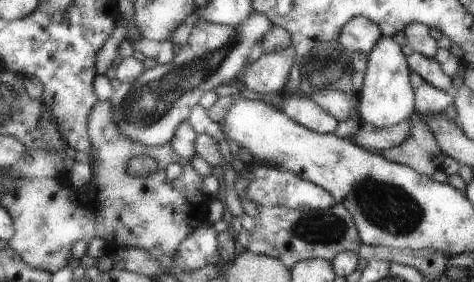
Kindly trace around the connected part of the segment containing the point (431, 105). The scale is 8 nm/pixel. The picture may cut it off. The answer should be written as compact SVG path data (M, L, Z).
M411 71L411 83L415 94L415 110L420 115L444 113L446 108L454 102L453 94L430 86L414 71Z

